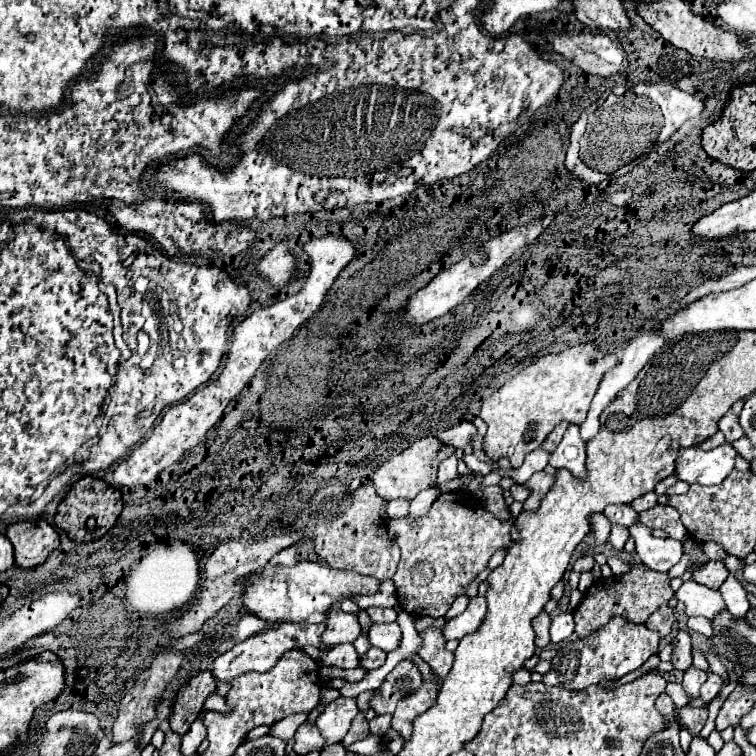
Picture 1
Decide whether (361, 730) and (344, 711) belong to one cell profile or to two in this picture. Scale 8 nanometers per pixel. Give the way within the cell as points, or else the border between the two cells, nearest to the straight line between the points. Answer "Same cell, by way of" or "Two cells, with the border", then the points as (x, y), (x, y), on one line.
Two cells, with the border (342, 742), (342, 739), (344, 739), (344, 737), (348, 734), (348, 731), (350, 730), (354, 717), (357, 717), (360, 713)

